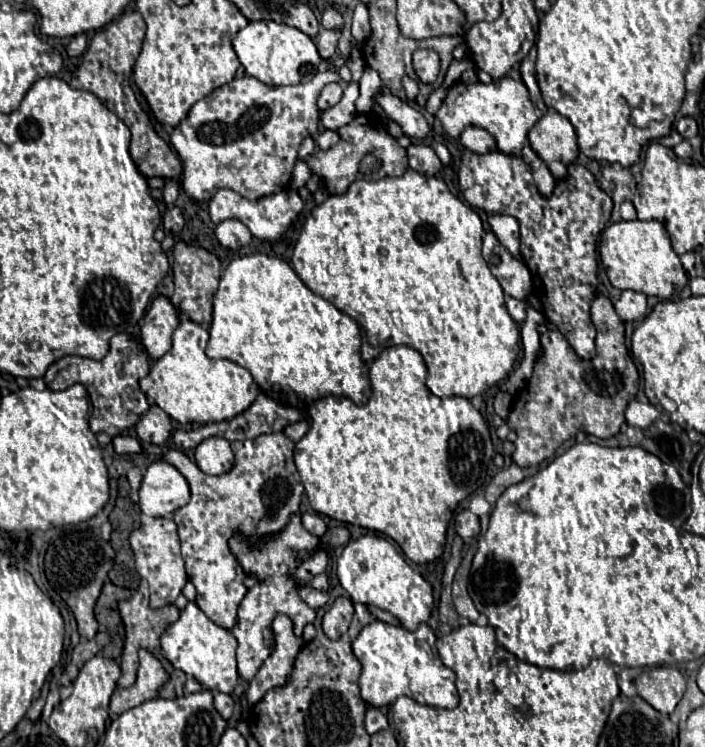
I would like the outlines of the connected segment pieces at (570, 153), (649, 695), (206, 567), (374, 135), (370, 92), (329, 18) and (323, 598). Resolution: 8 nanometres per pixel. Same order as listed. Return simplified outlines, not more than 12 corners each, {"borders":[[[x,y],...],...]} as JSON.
{"borders":[[[550,110],[532,126],[530,148],[554,180],[578,158],[576,130]],[[670,666],[648,668],[634,680],[638,696],[672,714],[686,690]],[[284,432],[234,442],[234,468],[188,480],[174,512],[196,604],[228,630],[248,592],[228,548],[276,534],[304,486]],[[358,114],[308,164],[328,194],[354,180],[402,176],[408,154]],[[366,68],[360,80],[356,110],[370,112],[376,94],[384,92],[376,70]],[[334,8],[322,14],[322,28],[342,30],[342,16]],[[298,586],[310,608],[322,608],[328,594],[312,586]]]}

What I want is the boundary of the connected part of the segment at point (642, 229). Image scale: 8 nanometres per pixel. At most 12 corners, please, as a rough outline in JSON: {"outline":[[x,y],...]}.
{"outline":[[620,220],[600,238],[612,286],[670,298],[688,282],[666,228]]}

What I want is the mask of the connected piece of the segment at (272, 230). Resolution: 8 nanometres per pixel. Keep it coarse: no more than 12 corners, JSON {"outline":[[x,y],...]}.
{"outline":[[222,188],[214,224],[236,218],[260,240],[280,238],[302,212],[296,190],[246,200]]}

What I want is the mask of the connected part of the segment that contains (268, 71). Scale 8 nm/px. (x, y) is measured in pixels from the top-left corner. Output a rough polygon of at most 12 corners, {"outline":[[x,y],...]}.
{"outline":[[248,22],[232,46],[268,86],[310,82],[322,64],[310,36]]}

